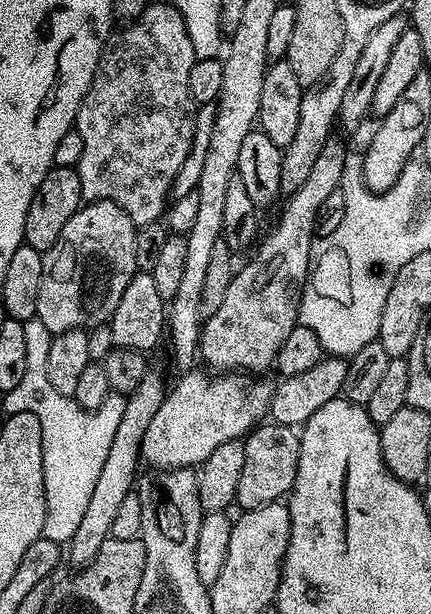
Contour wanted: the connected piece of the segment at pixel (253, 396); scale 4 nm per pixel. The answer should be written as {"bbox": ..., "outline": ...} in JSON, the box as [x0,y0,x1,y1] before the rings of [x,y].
{"bbox":[140,373,274,470],"outline":[[[188,373],[176,386],[165,394],[162,407],[150,419],[150,427],[146,427],[146,435],[142,439],[140,456],[143,464],[157,465],[157,470],[181,469],[183,467],[199,467],[205,459],[218,447],[218,443],[226,443],[243,438],[252,432],[269,416],[268,408],[274,388],[273,382],[251,379],[244,375],[209,375],[204,373]]]}

